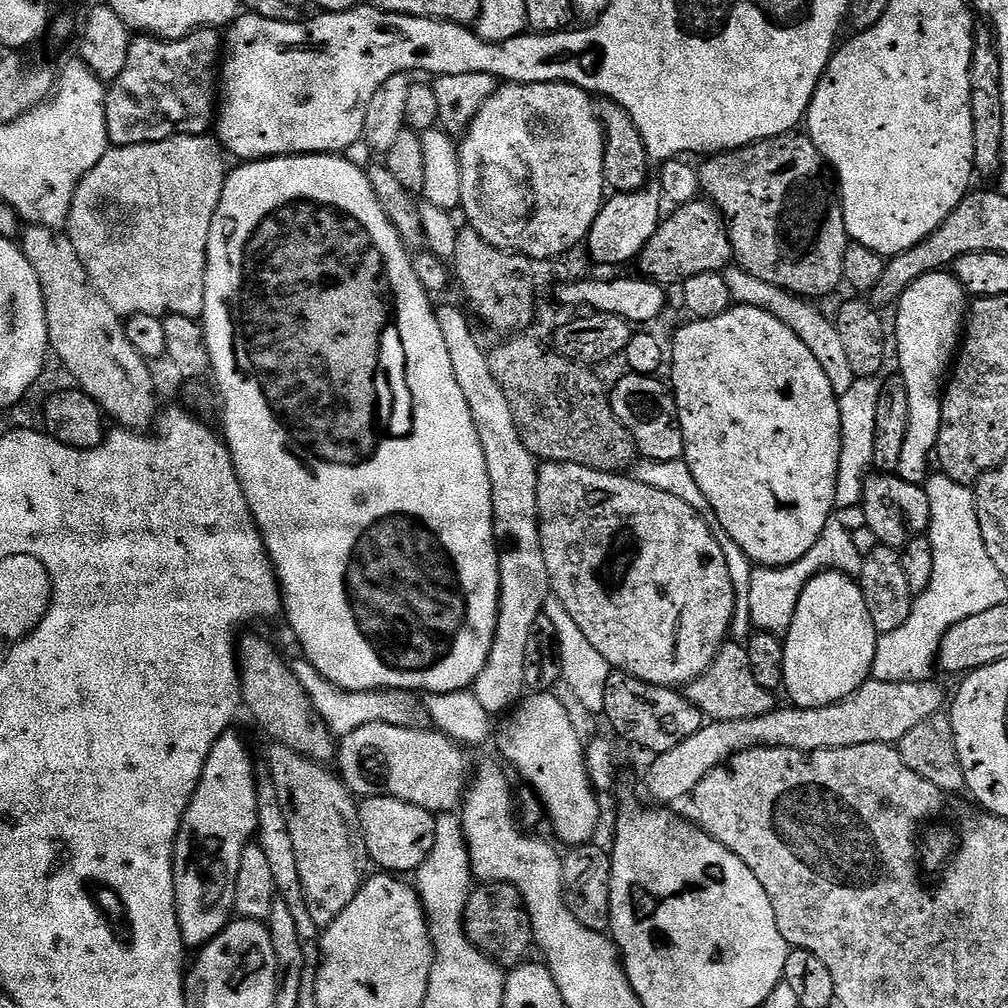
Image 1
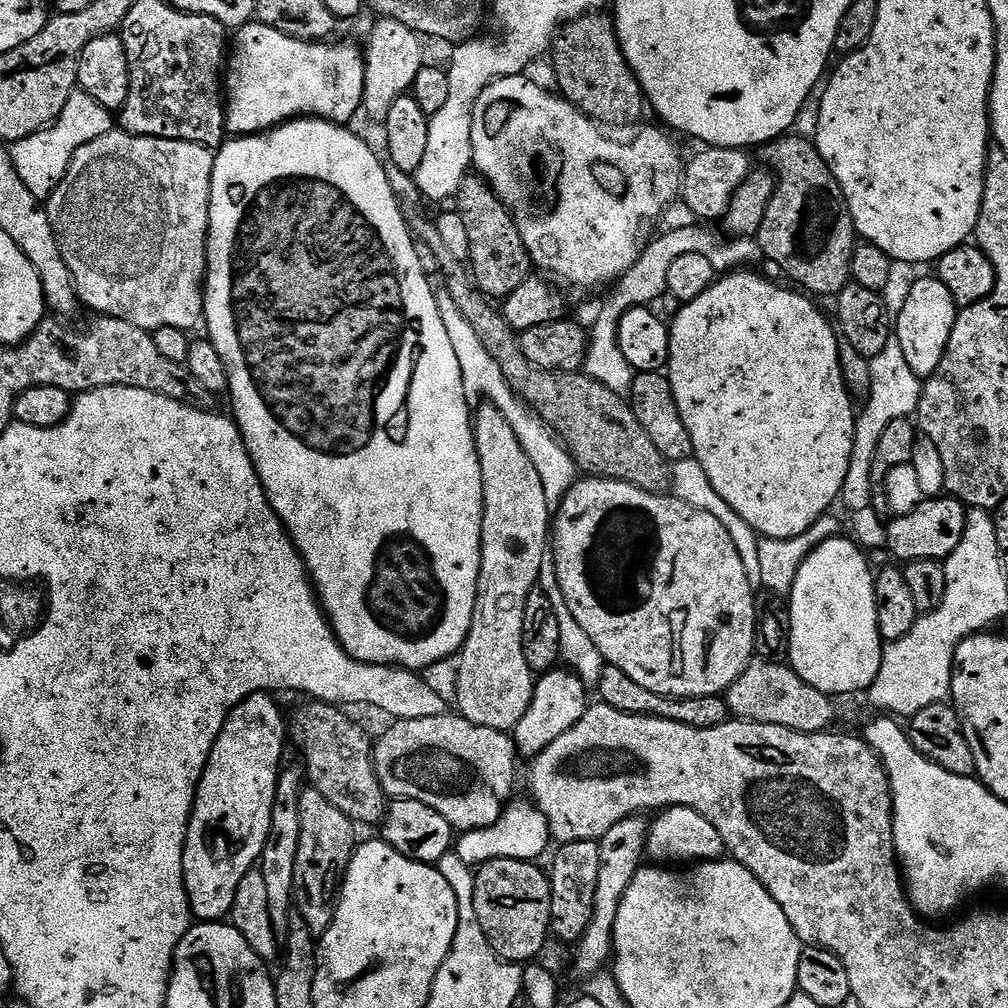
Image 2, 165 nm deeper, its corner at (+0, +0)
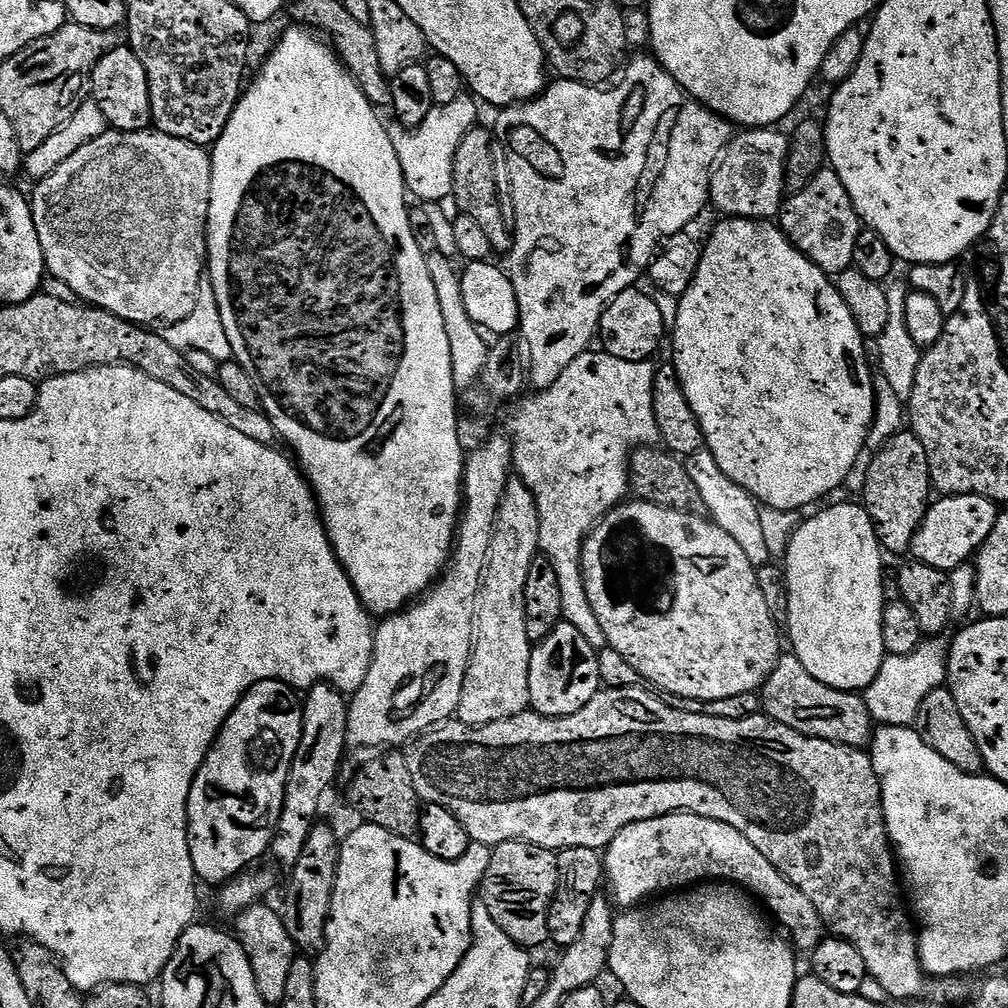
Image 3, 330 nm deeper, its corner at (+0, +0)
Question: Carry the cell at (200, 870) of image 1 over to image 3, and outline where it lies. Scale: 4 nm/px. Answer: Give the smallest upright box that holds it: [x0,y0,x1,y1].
[188,680,303,886]

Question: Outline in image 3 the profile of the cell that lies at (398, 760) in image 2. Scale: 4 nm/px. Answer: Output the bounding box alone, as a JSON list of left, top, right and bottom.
[404,686,970,1006]

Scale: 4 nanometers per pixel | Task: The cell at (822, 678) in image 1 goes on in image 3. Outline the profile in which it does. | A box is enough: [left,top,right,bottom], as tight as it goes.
[782,503,886,693]

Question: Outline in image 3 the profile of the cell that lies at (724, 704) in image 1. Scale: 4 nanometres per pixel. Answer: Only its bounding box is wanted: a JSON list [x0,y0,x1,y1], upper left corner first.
[758,654,874,750]

